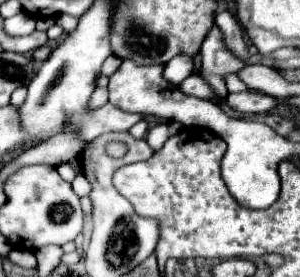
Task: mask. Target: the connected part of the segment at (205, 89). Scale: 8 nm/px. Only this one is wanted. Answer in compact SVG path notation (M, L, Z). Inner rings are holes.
M197 73L189 75L179 87L181 87L181 91L195 95L195 97L201 97L201 99L215 99L215 91L211 89L211 85Z

